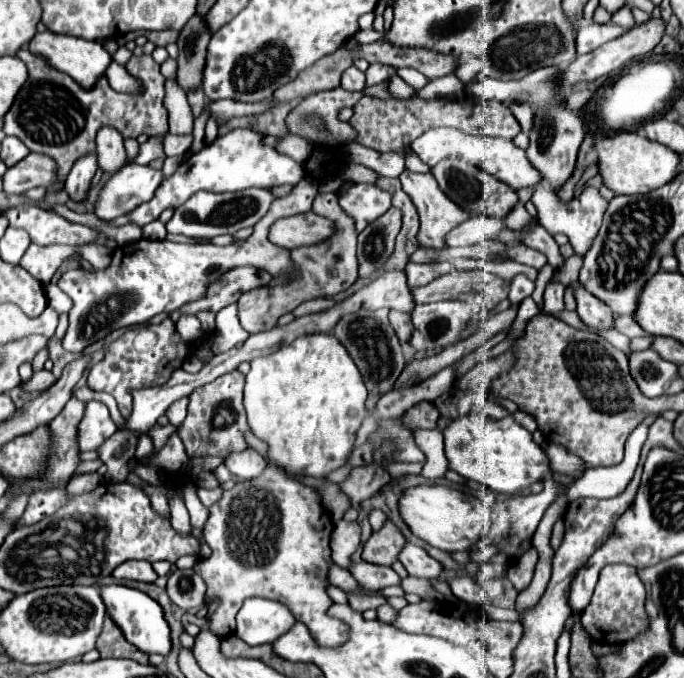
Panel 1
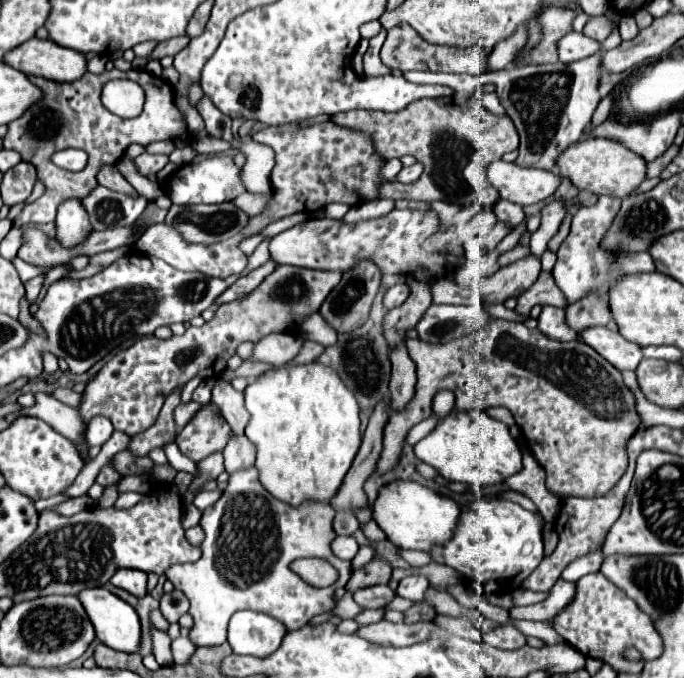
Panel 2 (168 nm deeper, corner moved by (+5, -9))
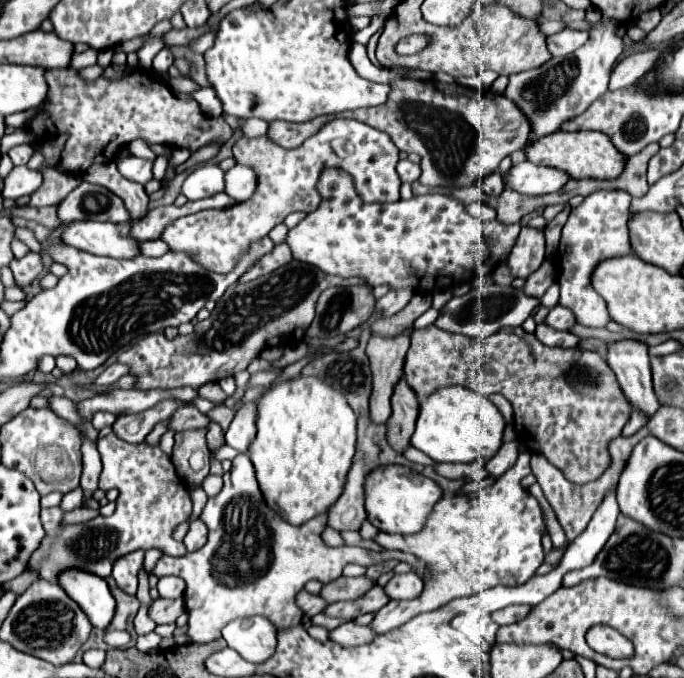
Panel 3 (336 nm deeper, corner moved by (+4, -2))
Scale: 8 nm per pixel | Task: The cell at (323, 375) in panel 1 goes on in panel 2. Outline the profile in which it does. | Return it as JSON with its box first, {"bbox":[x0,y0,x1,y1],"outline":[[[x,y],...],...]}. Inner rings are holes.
{"bbox":[245,362,361,508],"outline":[[[319,362],[269,370],[245,388],[245,406],[251,414],[245,434],[257,446],[255,468],[259,470],[259,480],[267,492],[293,508],[307,500],[329,502],[339,490],[343,476],[351,468],[351,462],[361,446],[359,406],[337,374]]]}

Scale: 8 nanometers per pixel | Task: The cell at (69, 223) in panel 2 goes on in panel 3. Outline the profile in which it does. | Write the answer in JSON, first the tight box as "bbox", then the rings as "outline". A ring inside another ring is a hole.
{"bbox":[62,221,138,259],"outline":[[[74,221],[62,223],[62,241],[76,249],[106,255],[116,259],[136,257],[138,241],[128,235],[130,223],[98,223],[98,221]]]}

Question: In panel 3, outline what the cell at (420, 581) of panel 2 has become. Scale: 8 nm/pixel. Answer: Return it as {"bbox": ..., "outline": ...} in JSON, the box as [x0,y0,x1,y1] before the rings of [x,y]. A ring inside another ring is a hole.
{"bbox":[384,573,424,599],"outline":[[[416,573],[394,575],[390,583],[384,587],[390,599],[414,599],[422,593],[422,589],[424,589],[424,581]]]}

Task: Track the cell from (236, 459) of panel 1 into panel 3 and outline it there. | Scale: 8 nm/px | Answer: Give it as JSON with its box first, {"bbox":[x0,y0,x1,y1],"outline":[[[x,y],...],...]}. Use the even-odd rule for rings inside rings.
{"bbox":[226,403,256,453],"outline":[[[246,403],[238,409],[236,417],[226,431],[226,445],[234,447],[240,453],[246,453],[252,441],[256,439],[256,403]]]}

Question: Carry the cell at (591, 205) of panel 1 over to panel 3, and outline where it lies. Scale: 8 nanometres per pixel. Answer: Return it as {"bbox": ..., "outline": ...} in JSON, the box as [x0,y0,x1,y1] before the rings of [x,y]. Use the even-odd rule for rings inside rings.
{"bbox":[558,191,632,327],"outline":[[[596,191],[584,199],[582,205],[574,207],[564,229],[558,247],[558,285],[560,285],[560,305],[574,311],[576,321],[588,327],[604,327],[610,321],[606,311],[606,301],[592,287],[592,273],[598,263],[610,257],[632,255],[630,233],[628,233],[628,207],[630,195],[626,191]]]}

